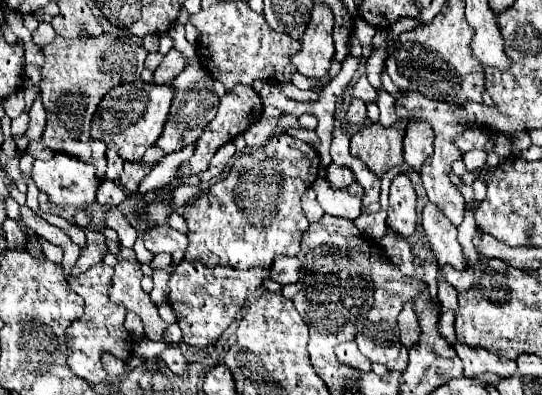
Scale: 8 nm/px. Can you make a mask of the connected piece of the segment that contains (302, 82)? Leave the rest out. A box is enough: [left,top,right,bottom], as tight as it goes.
[292,72,330,90]

